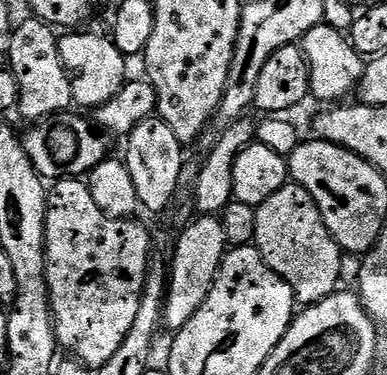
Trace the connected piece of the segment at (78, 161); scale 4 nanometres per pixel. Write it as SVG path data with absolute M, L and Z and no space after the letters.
M76 111L58 112L32 125L33 128L23 136L25 150L35 170L46 181L56 182L70 178L84 177L95 166L99 166L110 155L106 137L95 127L92 119L84 120L76 116Z

